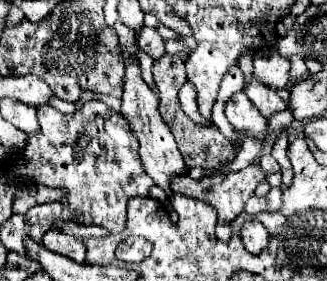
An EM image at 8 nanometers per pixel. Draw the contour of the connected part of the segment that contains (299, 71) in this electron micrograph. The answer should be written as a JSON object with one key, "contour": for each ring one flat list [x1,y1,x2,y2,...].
{"contour":[[293,55,293,59,289,59,289,61,291,61,291,69,289,69,289,83,291,85,301,81,301,77,305,79,305,75,309,75,309,69,307,69,307,65,305,65,305,61,301,57]]}

